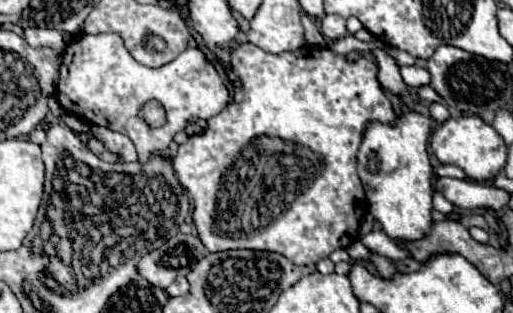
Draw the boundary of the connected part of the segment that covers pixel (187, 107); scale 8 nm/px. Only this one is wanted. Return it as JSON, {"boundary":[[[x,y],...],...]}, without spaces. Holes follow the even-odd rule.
{"boundary":[[[114,33],[82,35],[68,43],[62,55],[60,81],[56,89],[56,97],[64,111],[130,137],[138,149],[140,161],[148,161],[154,153],[168,149],[174,133],[184,131],[188,123],[196,119],[210,119],[230,103],[230,89],[202,49],[186,49],[168,65],[150,69],[134,61],[120,35]],[[148,99],[158,99],[166,109],[168,123],[160,129],[150,129],[138,117],[138,109]]]}

